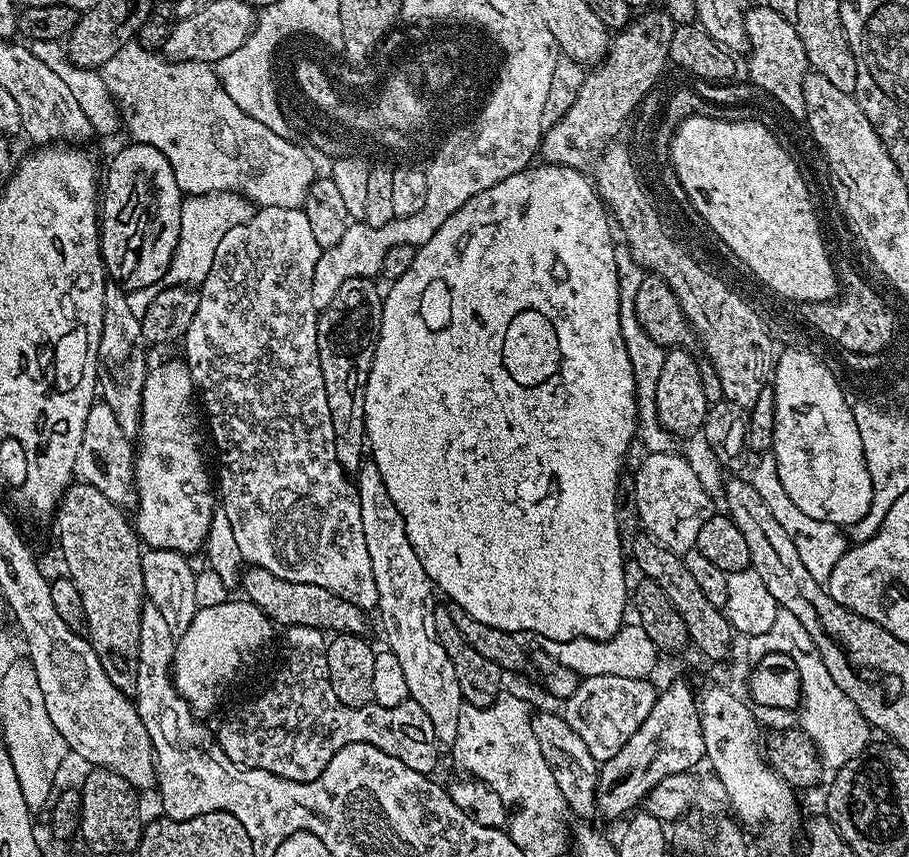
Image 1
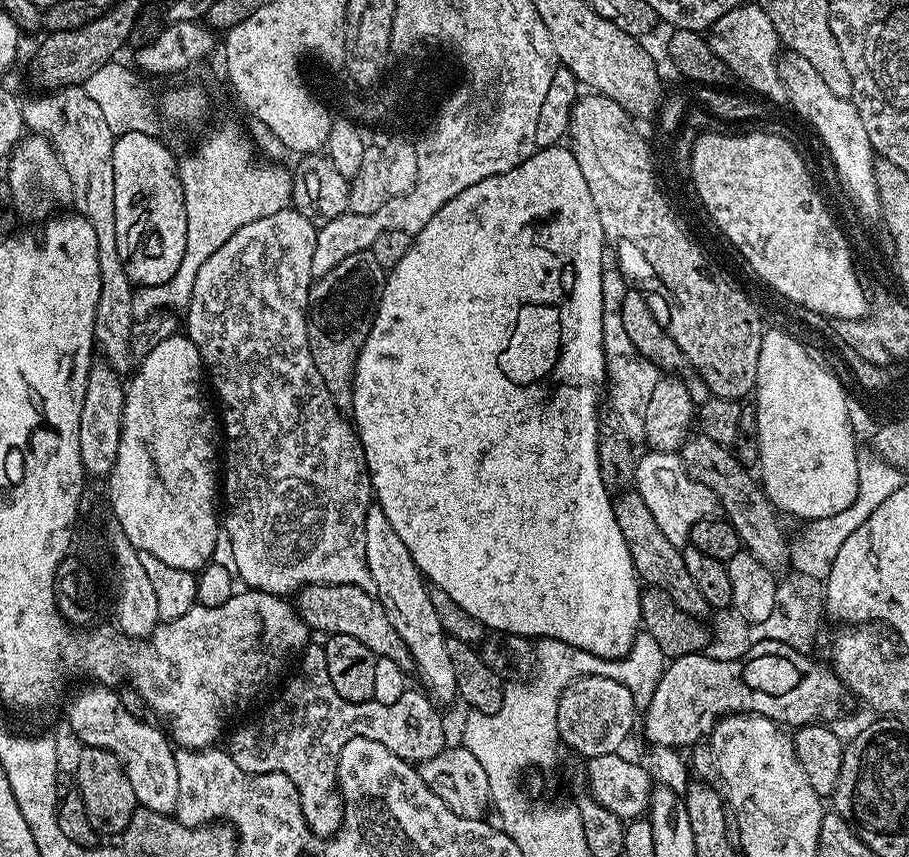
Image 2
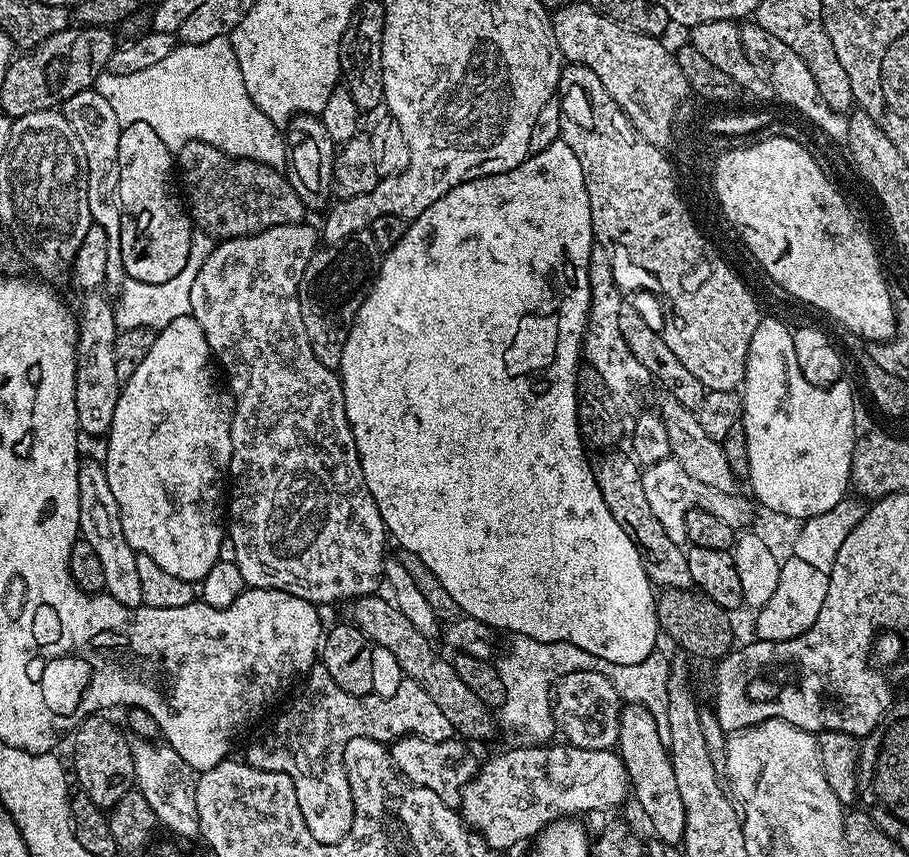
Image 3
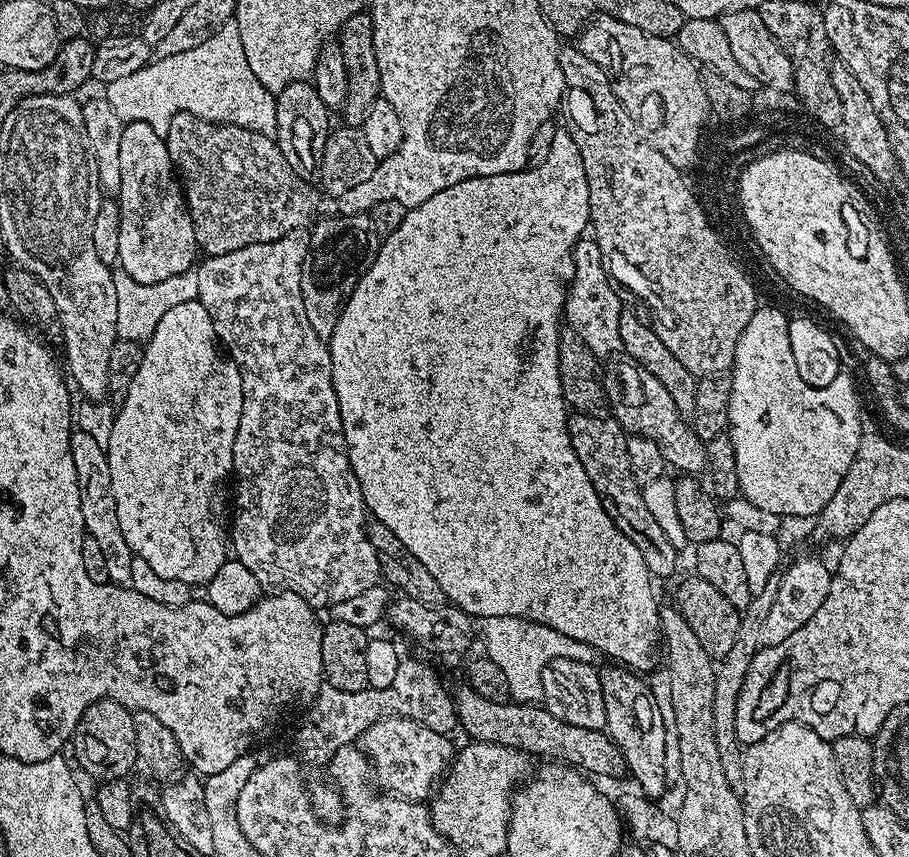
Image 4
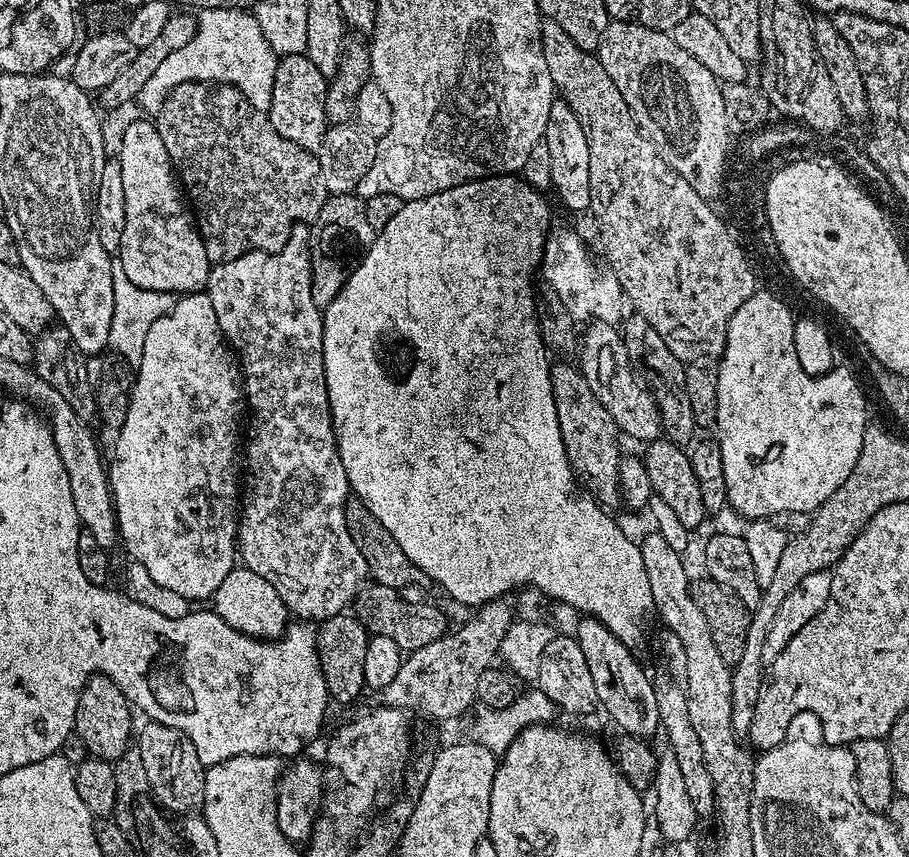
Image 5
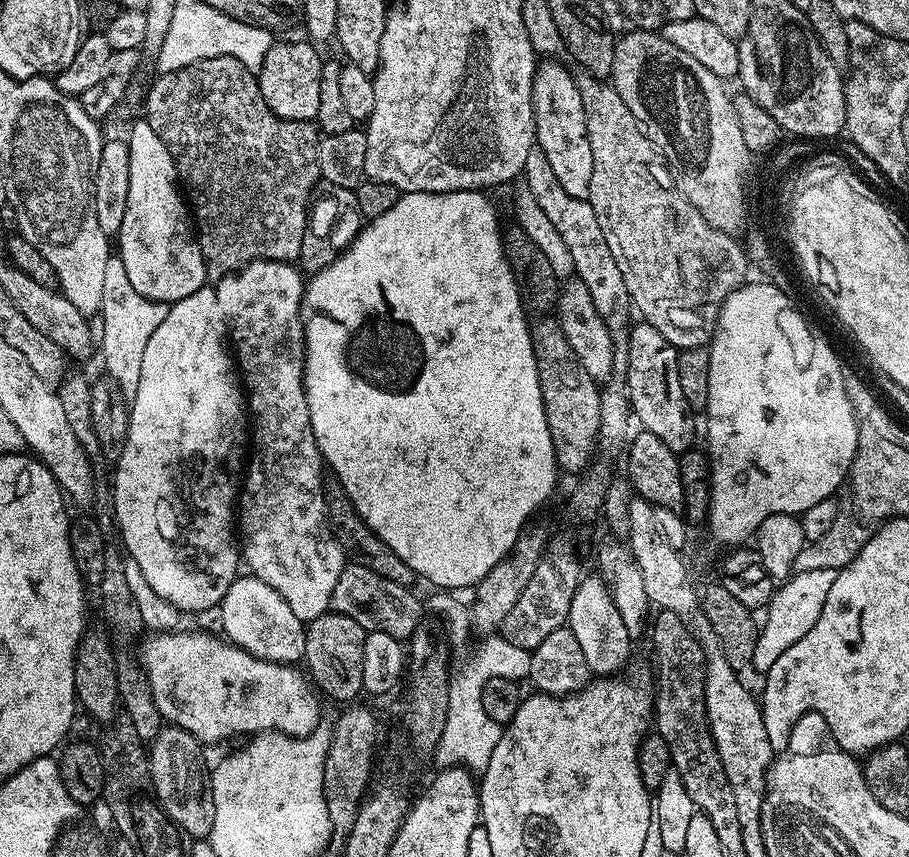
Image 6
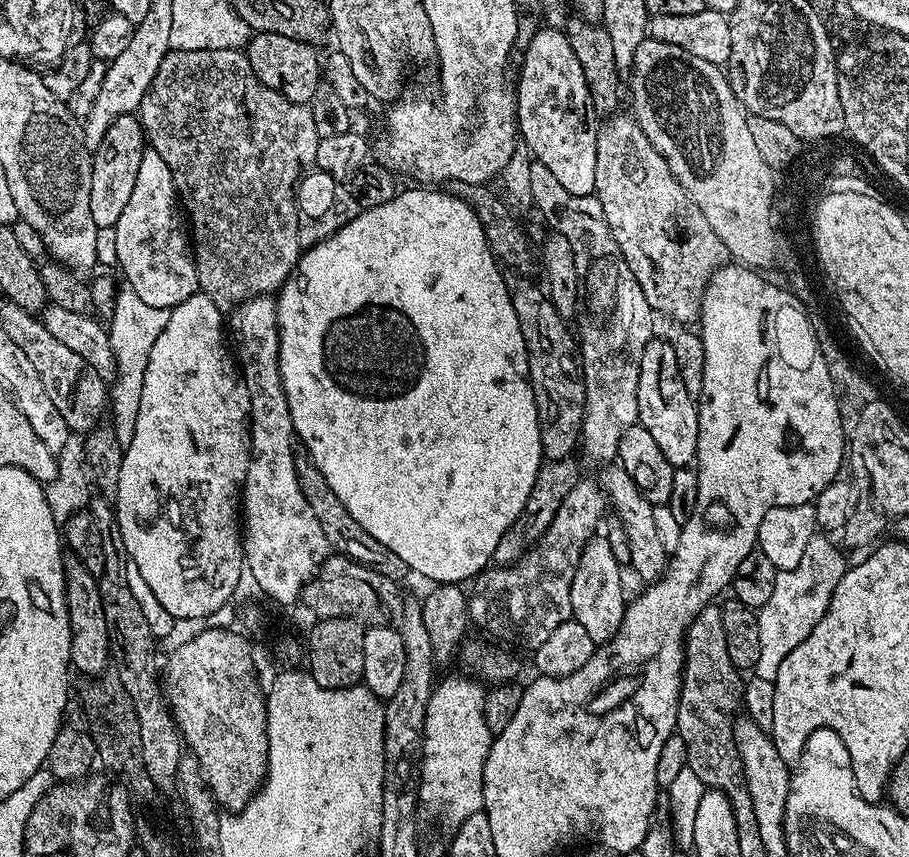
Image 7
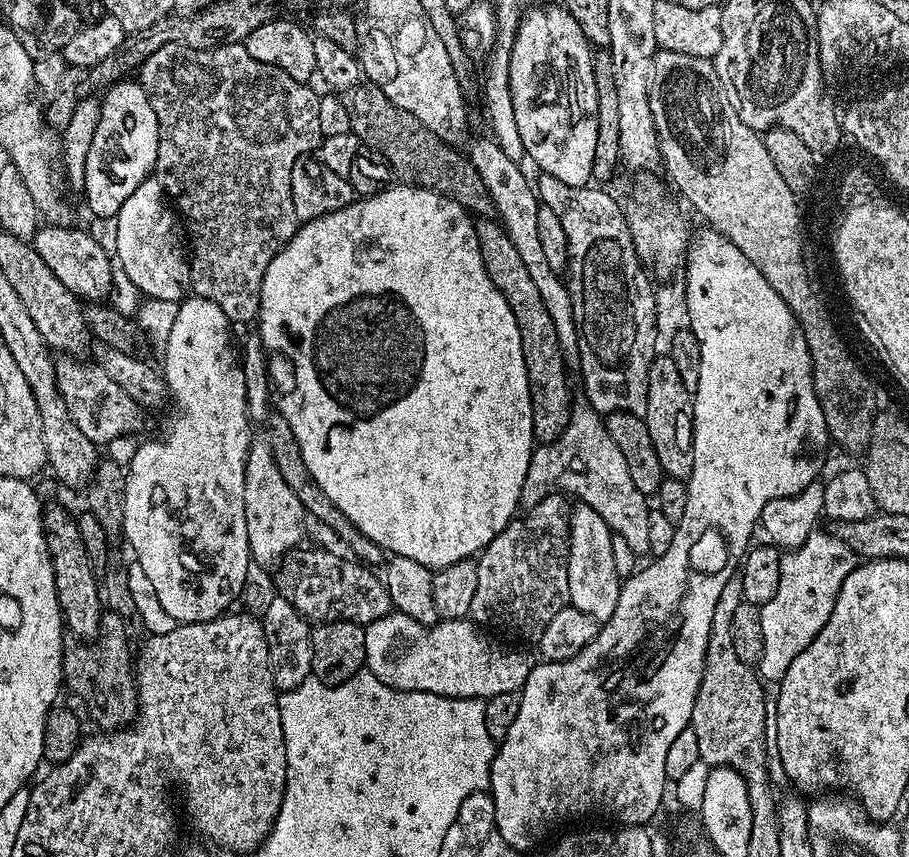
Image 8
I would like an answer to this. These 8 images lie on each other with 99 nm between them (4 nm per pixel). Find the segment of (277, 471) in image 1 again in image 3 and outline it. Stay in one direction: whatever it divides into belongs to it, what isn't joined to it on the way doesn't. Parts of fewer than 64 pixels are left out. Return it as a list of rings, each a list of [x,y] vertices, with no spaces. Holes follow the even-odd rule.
[[[301,222],[299,224],[283,224],[282,226],[274,226],[267,228],[261,232],[255,232],[249,236],[239,236],[233,240],[221,240],[209,252],[206,262],[202,266],[202,270],[198,270],[198,276],[194,280],[194,284],[190,291],[190,306],[192,307],[191,315],[198,322],[198,326],[202,326],[202,330],[206,334],[206,338],[210,341],[210,348],[213,353],[221,352],[220,360],[224,363],[224,368],[228,371],[228,376],[232,379],[232,388],[230,387],[231,395],[234,397],[234,411],[232,414],[232,457],[228,463],[226,472],[230,477],[230,499],[226,504],[226,536],[233,544],[233,554],[235,556],[236,565],[238,570],[242,570],[242,578],[245,585],[249,588],[277,588],[283,592],[289,592],[295,596],[302,597],[303,600],[311,600],[317,606],[323,604],[332,604],[335,600],[346,600],[352,602],[357,597],[371,596],[377,591],[379,584],[382,584],[382,569],[386,559],[384,553],[384,536],[386,540],[386,529],[382,522],[382,514],[378,510],[378,506],[374,502],[374,498],[370,494],[370,490],[364,481],[362,474],[362,466],[358,458],[358,450],[354,442],[354,434],[350,430],[350,422],[346,418],[346,406],[344,405],[344,391],[340,385],[340,377],[335,371],[326,366],[322,366],[322,362],[318,362],[318,358],[314,358],[314,350],[310,350],[310,338],[306,338],[306,326],[302,326],[302,310],[300,309],[300,279],[308,265],[308,259],[312,256],[313,252],[318,247],[318,232],[308,225],[308,222]]]

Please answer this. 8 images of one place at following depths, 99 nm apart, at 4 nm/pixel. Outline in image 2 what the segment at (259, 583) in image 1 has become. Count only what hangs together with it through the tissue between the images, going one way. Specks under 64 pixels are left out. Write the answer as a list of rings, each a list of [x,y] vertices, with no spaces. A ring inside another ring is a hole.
[[[308,584],[295,595],[294,607],[311,631],[324,632],[326,636],[347,634],[369,647],[377,659],[390,659],[406,674],[415,671],[413,656],[395,630],[388,612],[369,589],[353,584]]]

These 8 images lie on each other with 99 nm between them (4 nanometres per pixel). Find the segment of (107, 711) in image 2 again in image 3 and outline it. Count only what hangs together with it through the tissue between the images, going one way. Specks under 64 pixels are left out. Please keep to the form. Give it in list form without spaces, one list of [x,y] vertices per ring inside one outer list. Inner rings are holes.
[[[137,739],[132,744],[132,757],[136,771],[135,787],[150,802],[157,821],[180,836],[200,836],[198,810],[195,808],[197,777],[194,769],[167,742]]]

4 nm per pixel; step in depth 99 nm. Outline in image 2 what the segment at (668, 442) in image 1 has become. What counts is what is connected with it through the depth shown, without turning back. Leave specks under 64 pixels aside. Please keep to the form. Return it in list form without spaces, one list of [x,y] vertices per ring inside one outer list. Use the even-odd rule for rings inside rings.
[[[606,246],[602,250],[602,346],[608,359],[608,379],[610,387],[607,389],[607,399],[612,399],[611,415],[618,418],[622,430],[626,430],[626,438],[633,442],[643,441],[645,435],[645,411],[649,406],[649,399],[653,396],[654,386],[657,386],[662,373],[630,342],[629,336],[622,323],[622,298],[630,290],[620,263],[616,257],[616,250]]]

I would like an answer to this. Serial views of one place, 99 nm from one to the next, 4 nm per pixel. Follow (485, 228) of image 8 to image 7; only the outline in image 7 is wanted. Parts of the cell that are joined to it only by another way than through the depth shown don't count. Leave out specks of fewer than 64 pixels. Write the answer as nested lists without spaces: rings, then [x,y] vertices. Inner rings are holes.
[[[515,274],[507,277],[508,293],[510,298],[514,302],[514,314],[518,314],[518,326],[522,330],[522,338],[526,342],[526,350],[528,351],[528,378],[532,381],[532,389],[534,390],[534,402],[536,403],[536,409],[538,410],[538,422],[540,423],[540,437],[542,438],[542,450],[544,451],[545,461],[549,460],[566,460],[573,455],[572,451],[577,451],[578,445],[581,443],[582,437],[580,431],[582,430],[582,422],[584,421],[584,407],[586,406],[586,386],[584,385],[584,378],[582,375],[582,365],[578,355],[578,340],[568,327],[570,327],[569,321],[564,320],[556,312],[556,308],[552,305],[551,300],[548,299],[545,289],[540,288],[535,284],[535,279],[527,276],[517,276]]]

